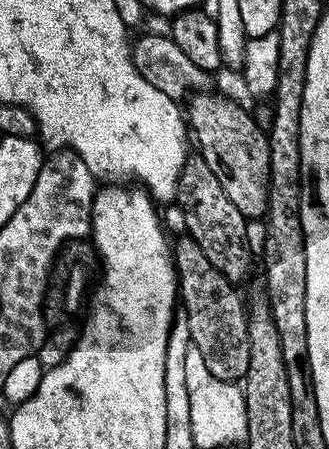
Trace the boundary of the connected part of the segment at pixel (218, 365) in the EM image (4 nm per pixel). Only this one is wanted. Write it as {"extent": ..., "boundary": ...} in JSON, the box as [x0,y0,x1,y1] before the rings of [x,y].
{"extent":[174,235,250,382],"boundary":[[[181,235],[174,241],[174,260],[176,263],[176,279],[178,282],[178,301],[182,306],[182,314],[189,321],[189,339],[191,344],[202,351],[202,359],[206,359],[206,367],[223,381],[239,382],[248,374],[250,367],[250,339],[248,338],[248,315],[246,305],[240,302],[236,295],[233,282],[224,278],[222,274],[206,259],[202,247],[194,243],[194,239],[187,235]]]}

